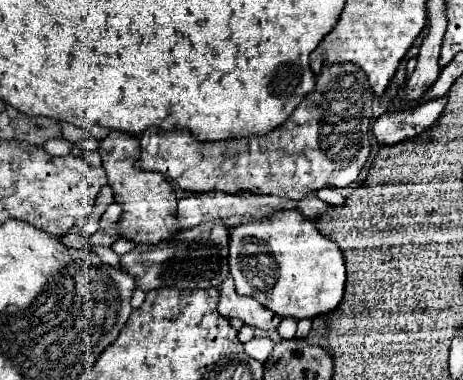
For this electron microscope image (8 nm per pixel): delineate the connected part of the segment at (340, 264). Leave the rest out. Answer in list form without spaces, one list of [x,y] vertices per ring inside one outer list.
[[[282,210],[274,212],[268,218],[244,222],[230,228],[230,276],[234,278],[236,292],[244,296],[256,298],[262,306],[270,308],[278,316],[292,316],[300,318],[314,318],[318,314],[332,312],[334,306],[340,304],[346,270],[344,270],[344,256],[338,250],[336,242],[324,236],[310,218],[304,220],[302,212],[296,210]]]

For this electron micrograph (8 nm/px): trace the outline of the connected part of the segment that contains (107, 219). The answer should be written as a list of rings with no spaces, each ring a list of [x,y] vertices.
[[[112,202],[112,204],[106,208],[106,212],[102,214],[102,218],[100,218],[100,228],[104,230],[104,228],[114,226],[114,224],[120,220],[120,216],[122,216],[122,204]]]

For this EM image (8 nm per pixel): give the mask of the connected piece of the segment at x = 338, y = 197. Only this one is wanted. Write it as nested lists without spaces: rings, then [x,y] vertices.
[[[332,188],[332,190],[324,190],[324,192],[316,192],[316,196],[320,198],[320,200],[324,200],[324,202],[328,202],[328,204],[342,204],[342,194],[340,194],[342,190],[340,188]]]

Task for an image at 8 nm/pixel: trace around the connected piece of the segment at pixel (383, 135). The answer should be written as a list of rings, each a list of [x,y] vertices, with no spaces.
[[[446,96],[402,112],[386,112],[384,116],[374,120],[372,134],[378,140],[378,144],[396,144],[414,138],[426,128],[436,124],[436,118],[444,110],[444,104],[446,104]]]

